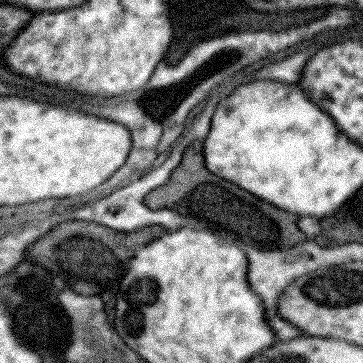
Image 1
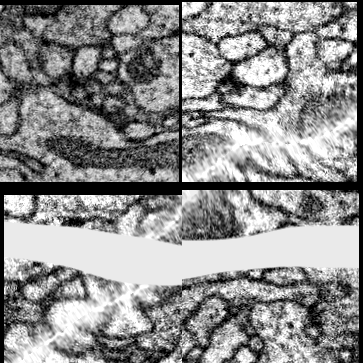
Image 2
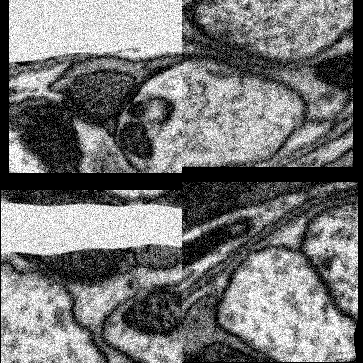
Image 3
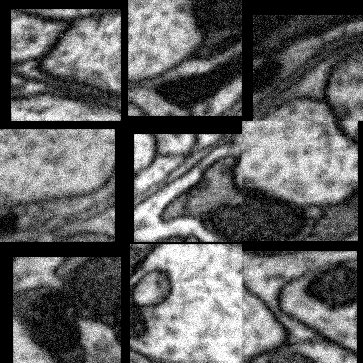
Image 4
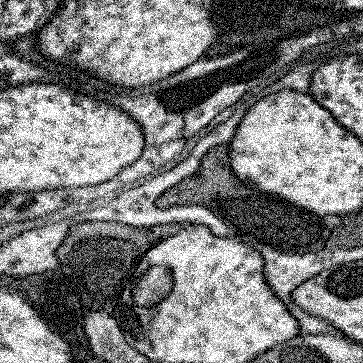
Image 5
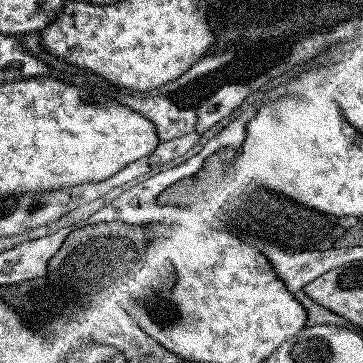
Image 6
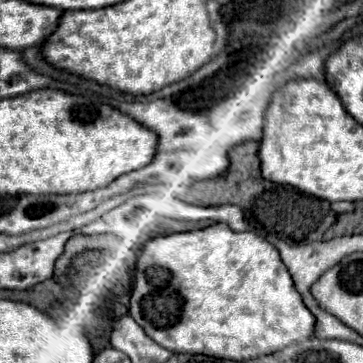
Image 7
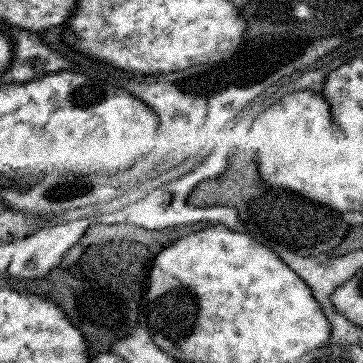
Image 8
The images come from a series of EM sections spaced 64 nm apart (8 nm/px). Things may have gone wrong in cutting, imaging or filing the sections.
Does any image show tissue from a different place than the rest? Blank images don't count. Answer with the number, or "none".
2

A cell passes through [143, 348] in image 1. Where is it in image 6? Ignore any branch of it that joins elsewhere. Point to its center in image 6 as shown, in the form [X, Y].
[234, 309]

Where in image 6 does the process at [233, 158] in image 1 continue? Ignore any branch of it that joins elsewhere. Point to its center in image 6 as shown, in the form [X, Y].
[306, 149]

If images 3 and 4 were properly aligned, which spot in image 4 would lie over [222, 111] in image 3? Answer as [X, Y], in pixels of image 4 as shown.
[39, 139]

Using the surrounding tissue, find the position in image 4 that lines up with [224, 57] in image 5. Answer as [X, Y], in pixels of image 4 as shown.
[224, 53]

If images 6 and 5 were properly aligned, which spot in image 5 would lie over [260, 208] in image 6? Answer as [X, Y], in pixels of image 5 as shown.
[264, 211]

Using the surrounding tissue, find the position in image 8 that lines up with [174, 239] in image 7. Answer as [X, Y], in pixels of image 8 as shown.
[174, 246]

